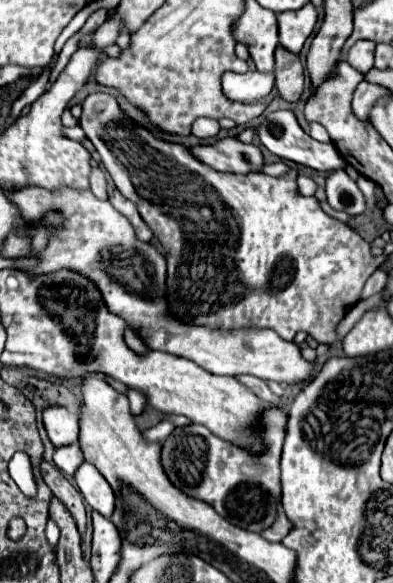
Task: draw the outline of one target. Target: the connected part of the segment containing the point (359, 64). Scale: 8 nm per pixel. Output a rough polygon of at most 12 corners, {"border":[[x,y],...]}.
{"border":[[358,41],[346,61],[360,73],[374,65],[372,41]]}

